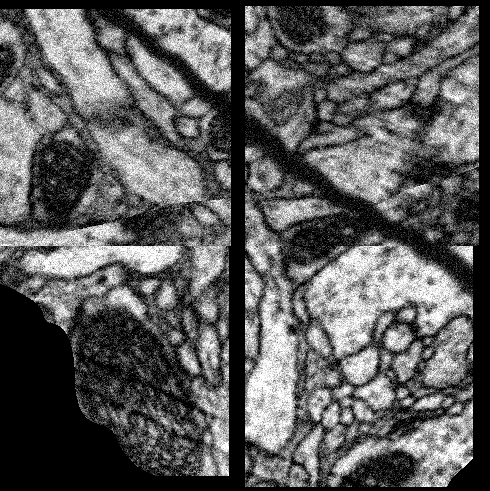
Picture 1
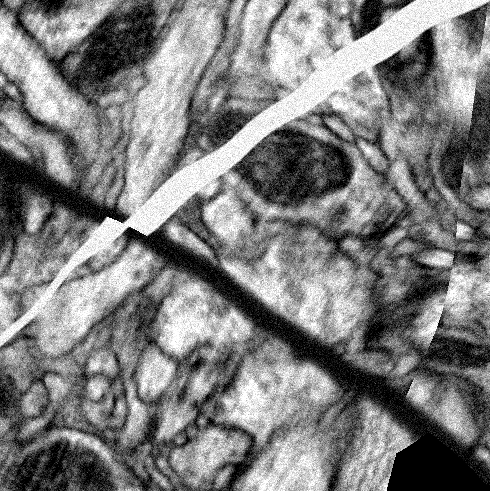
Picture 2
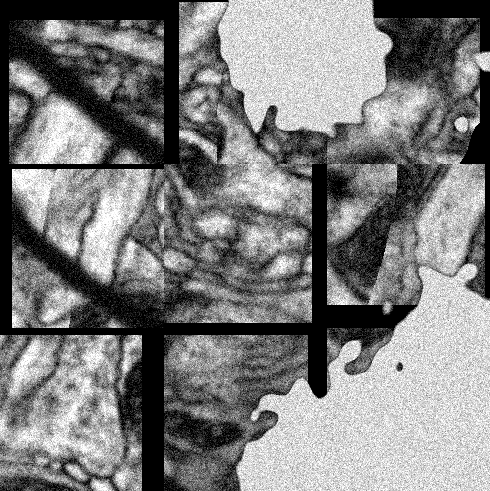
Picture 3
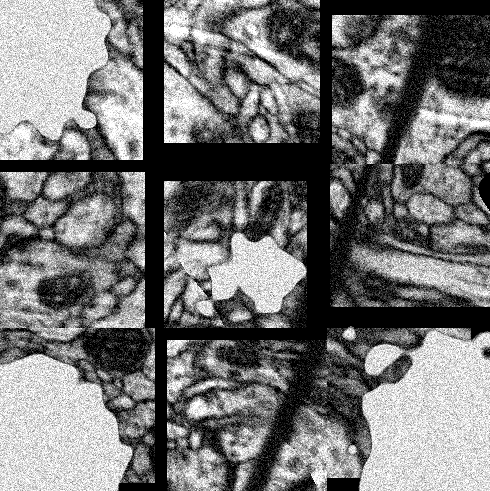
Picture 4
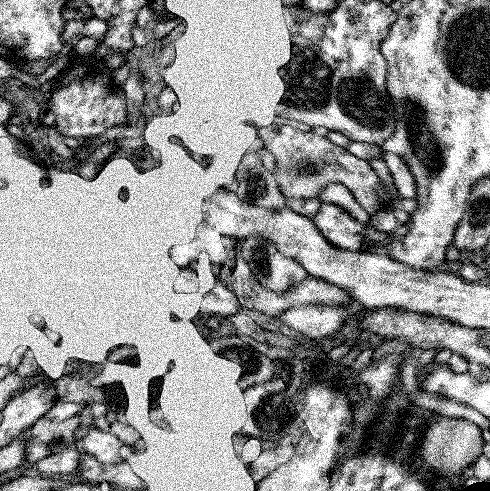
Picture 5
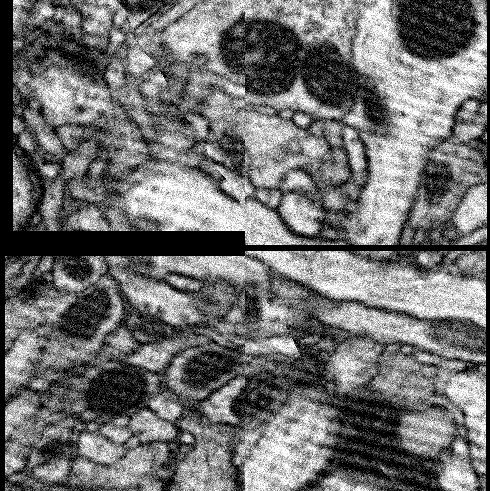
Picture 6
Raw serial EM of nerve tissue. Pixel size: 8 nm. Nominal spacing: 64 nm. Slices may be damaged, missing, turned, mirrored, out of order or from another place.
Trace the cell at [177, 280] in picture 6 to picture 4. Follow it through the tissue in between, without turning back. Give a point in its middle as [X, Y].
[201, 228]

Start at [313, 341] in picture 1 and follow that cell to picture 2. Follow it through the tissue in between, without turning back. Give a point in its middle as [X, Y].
[159, 289]

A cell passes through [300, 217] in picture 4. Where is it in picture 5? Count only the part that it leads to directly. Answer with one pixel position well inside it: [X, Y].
[309, 208]

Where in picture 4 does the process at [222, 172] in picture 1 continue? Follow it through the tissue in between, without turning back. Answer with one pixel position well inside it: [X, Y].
[259, 131]

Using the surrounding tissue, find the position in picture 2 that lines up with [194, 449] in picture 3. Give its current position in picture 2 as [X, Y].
[450, 368]

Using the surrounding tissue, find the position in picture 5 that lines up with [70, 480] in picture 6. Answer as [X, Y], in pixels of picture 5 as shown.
[74, 476]

